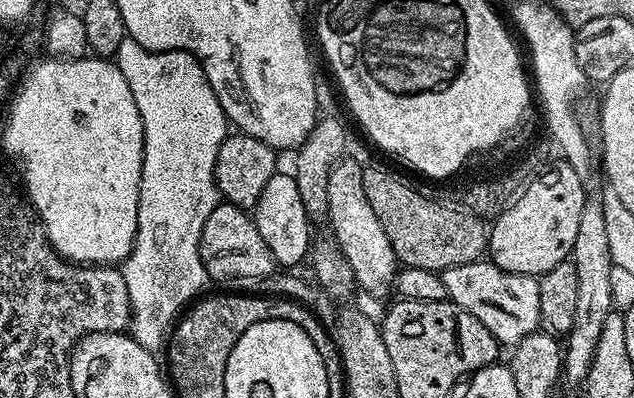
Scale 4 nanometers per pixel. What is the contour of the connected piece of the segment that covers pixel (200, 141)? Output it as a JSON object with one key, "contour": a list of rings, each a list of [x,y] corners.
{"contour":[[[127,35],[118,48],[116,64],[120,67],[120,75],[128,79],[132,99],[136,99],[136,111],[140,111],[140,119],[144,123],[138,230],[132,251],[120,265],[124,283],[128,283],[128,333],[136,343],[140,343],[140,347],[158,351],[158,348],[162,349],[167,344],[168,330],[175,324],[179,314],[203,292],[201,289],[208,285],[206,268],[200,259],[200,235],[204,231],[208,215],[212,215],[212,211],[220,203],[214,168],[220,143],[224,143],[228,135],[228,118],[220,107],[220,99],[216,99],[216,91],[212,91],[212,83],[208,83],[204,75],[202,64],[190,53],[179,49],[148,51],[140,47],[136,39]]]}

